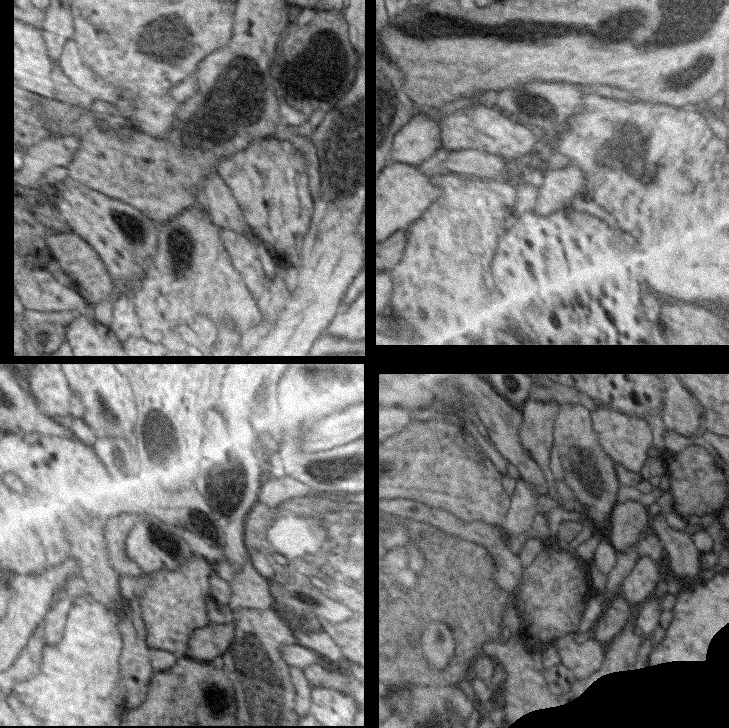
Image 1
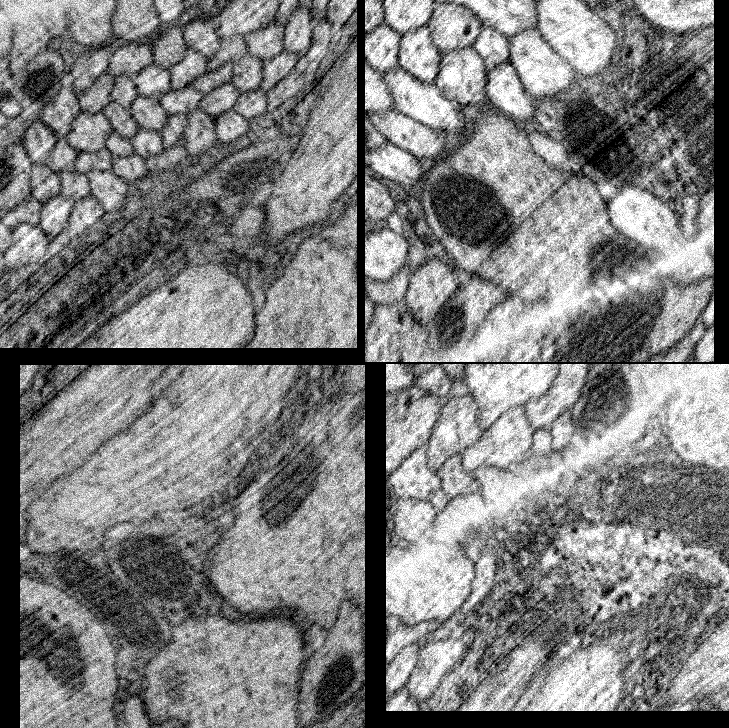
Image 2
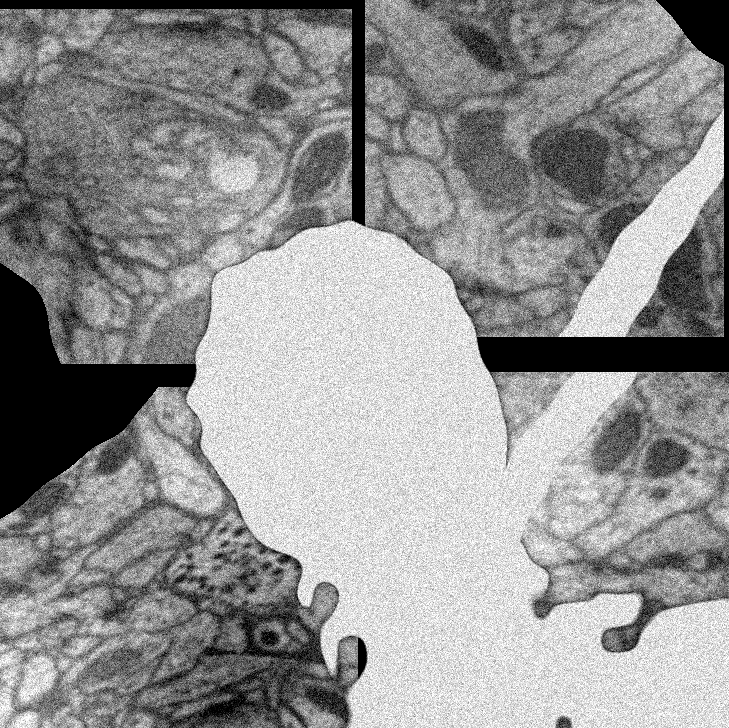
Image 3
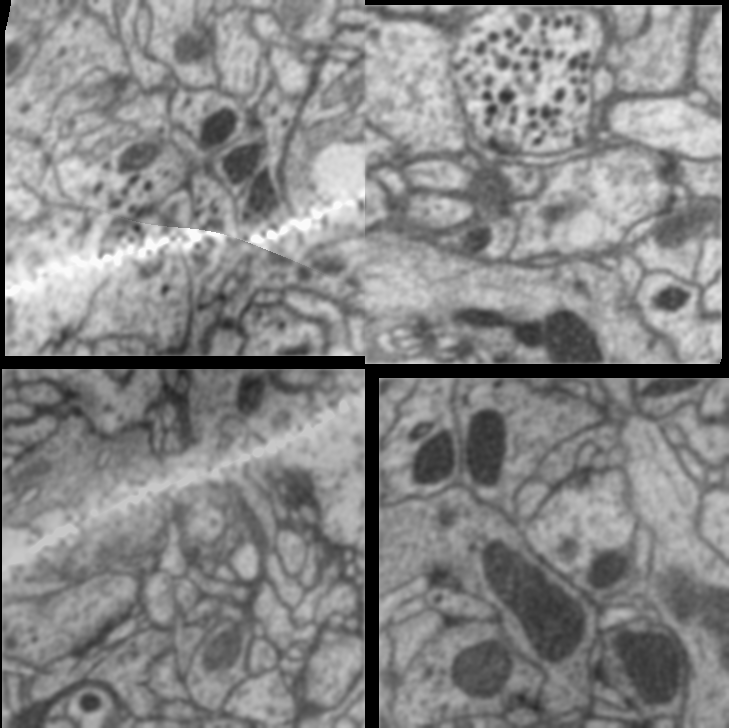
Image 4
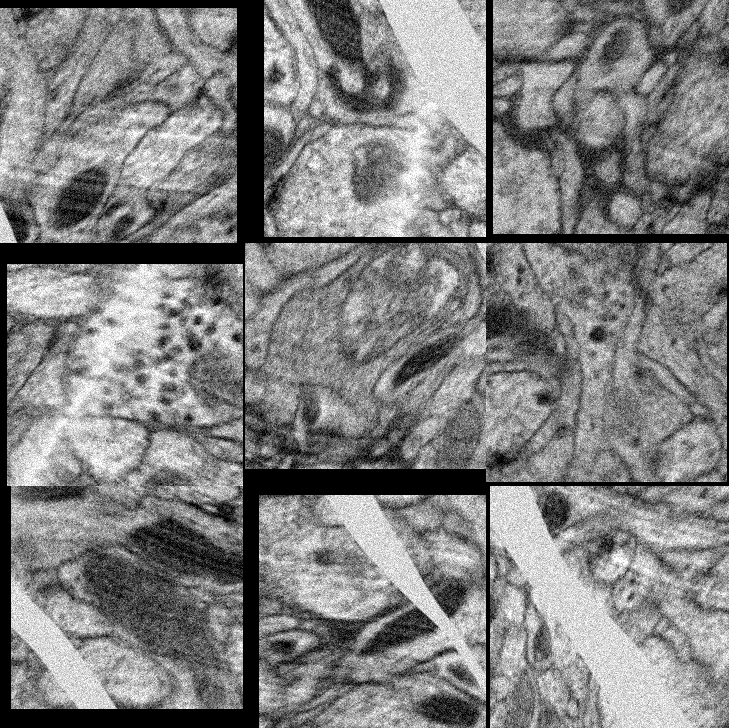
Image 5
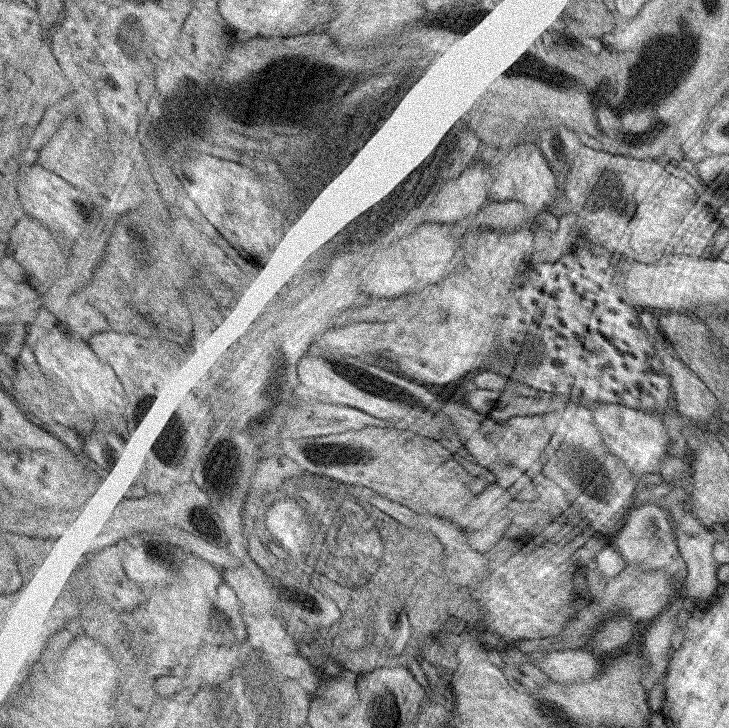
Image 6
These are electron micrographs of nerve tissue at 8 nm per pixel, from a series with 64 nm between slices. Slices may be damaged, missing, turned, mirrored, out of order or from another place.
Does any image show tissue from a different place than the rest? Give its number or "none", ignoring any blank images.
2

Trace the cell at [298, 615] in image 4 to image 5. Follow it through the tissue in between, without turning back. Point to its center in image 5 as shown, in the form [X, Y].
[541, 77]

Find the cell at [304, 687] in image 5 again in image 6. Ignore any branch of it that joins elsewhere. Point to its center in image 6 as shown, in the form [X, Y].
[480, 433]

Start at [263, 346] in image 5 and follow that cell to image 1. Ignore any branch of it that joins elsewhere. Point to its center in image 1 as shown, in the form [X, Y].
[508, 573]

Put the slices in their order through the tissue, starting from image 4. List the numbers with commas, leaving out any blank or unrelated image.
4, 3, 1, 6, 5

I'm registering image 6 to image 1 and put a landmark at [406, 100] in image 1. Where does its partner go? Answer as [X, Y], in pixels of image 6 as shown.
[476, 141]

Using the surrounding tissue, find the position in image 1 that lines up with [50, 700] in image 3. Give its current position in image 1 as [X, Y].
[606, 527]

